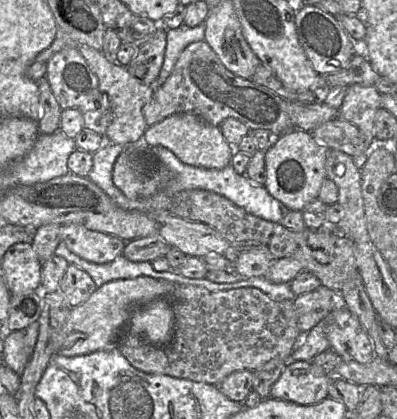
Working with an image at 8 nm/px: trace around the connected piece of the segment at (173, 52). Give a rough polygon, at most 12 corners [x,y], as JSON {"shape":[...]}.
{"shape":[[204,23],[166,30],[166,48],[155,89],[170,76],[181,52],[203,41]]}

